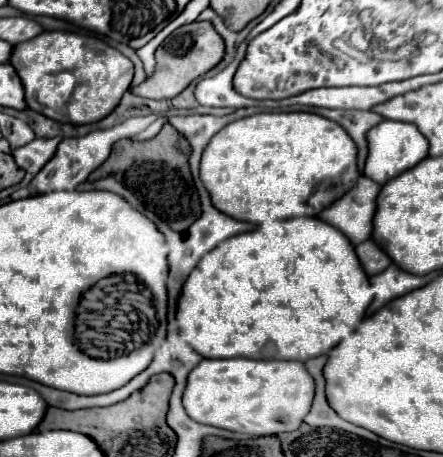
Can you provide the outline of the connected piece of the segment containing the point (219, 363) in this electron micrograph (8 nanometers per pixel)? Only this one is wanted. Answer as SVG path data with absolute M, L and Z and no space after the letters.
M249 358L201 360L189 372L183 408L201 424L251 436L273 436L299 428L311 408L313 394L315 382L301 362Z

